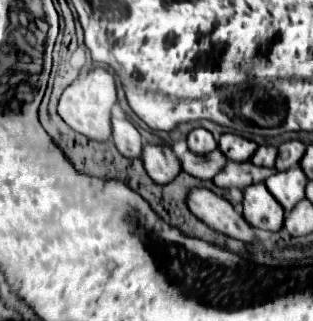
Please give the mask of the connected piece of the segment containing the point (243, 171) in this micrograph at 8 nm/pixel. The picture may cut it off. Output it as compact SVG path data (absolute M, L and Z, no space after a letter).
M227 162L227 168L215 176L215 186L219 188L247 188L251 184L265 182L267 176L273 176L277 170L275 168L259 168L251 162Z

